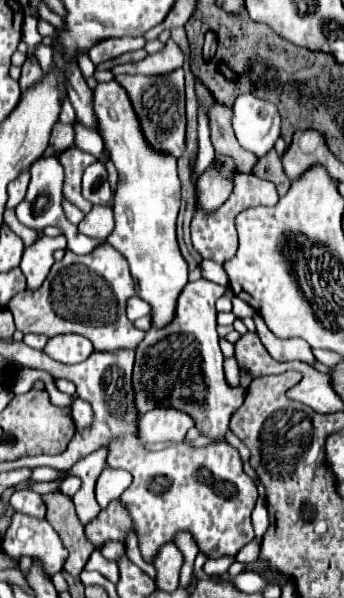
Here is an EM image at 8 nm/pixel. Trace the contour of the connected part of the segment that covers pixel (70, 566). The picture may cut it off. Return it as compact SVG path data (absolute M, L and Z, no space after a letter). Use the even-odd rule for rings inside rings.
M45 495L47 501L47 521L51 523L51 527L57 531L57 535L61 537L63 545L69 549L69 557L65 561L65 571L73 577L77 577L89 555L93 553L93 543L85 537L83 525L75 513L75 505L67 495Z

